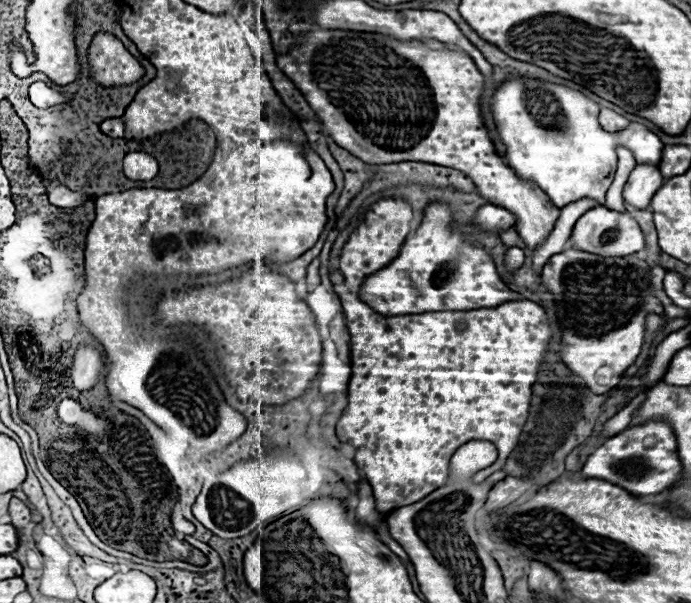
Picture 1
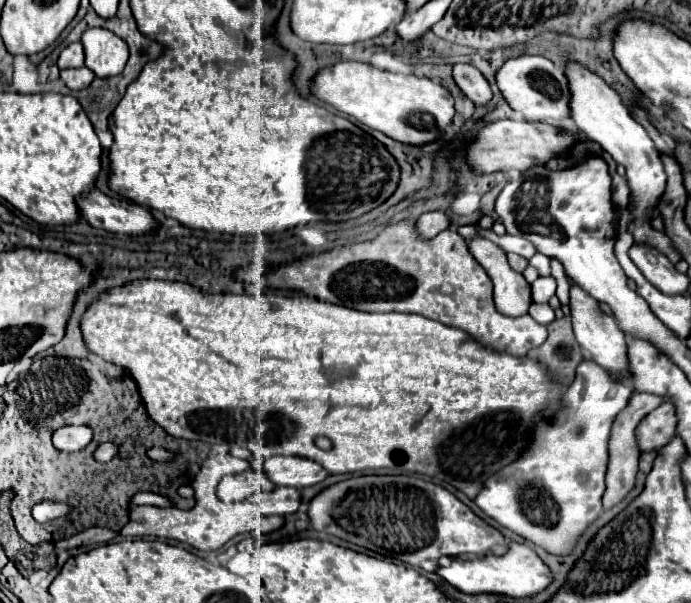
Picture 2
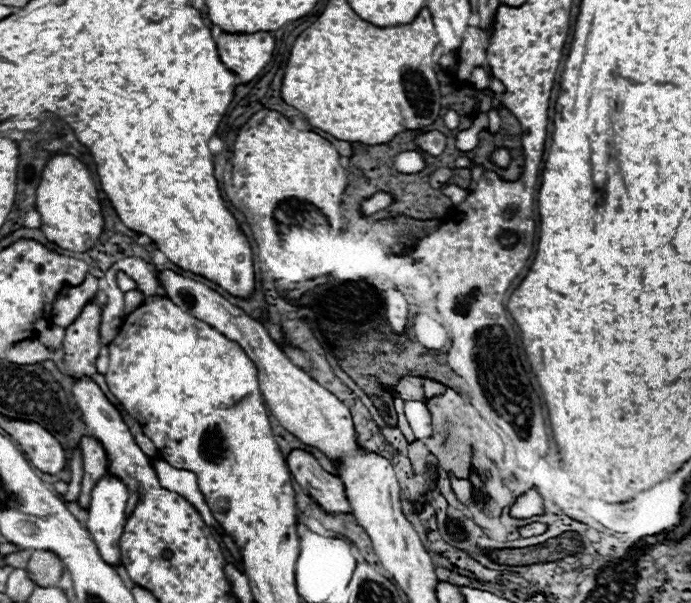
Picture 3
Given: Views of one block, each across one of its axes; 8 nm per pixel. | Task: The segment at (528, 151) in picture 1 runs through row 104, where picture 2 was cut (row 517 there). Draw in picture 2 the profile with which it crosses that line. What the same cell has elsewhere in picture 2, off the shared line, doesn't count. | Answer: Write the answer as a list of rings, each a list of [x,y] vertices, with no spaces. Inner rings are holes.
[[[582,360],[576,368],[574,382],[564,392],[564,410],[556,414],[556,420],[540,422],[540,426],[536,426],[532,434],[532,446],[522,454],[518,462],[488,478],[474,502],[500,526],[544,548],[546,552],[558,556],[570,554],[584,530],[602,512],[604,476],[608,470],[608,438],[612,422],[616,420],[616,414],[620,414],[620,410],[628,406],[628,398],[632,398],[632,394],[634,390],[630,386],[624,386],[624,382],[612,382],[612,378],[608,378],[608,370],[596,366],[596,362]]]

